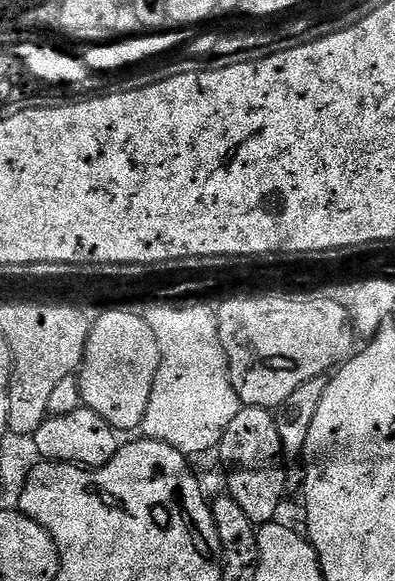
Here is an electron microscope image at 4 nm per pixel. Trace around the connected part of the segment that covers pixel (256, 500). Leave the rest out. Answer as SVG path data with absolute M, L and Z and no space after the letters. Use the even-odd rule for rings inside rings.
M242 406L232 419L232 424L224 428L220 443L222 462L226 465L228 493L236 504L240 504L248 520L256 524L274 521L276 510L287 497L286 471L283 461L279 433L276 430L274 414L259 406Z

